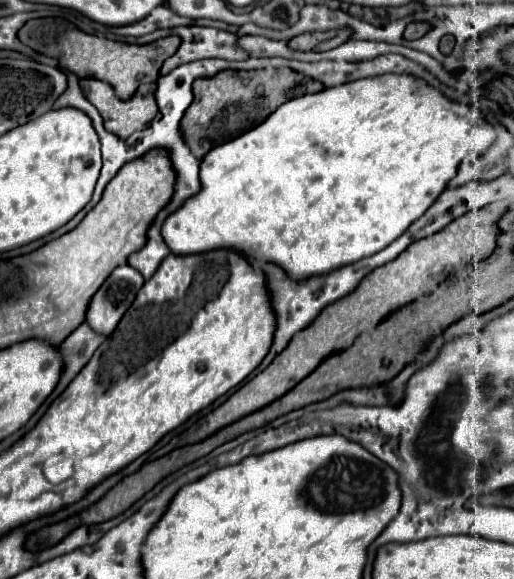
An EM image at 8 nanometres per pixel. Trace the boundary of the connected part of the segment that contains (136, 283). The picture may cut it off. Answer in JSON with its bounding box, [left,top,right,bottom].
[86,264,144,336]

